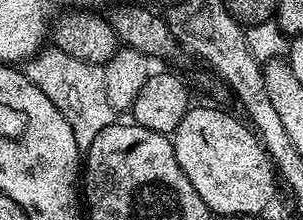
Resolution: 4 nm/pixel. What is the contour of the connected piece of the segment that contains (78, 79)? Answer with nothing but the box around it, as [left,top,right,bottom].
[25,46,117,150]

